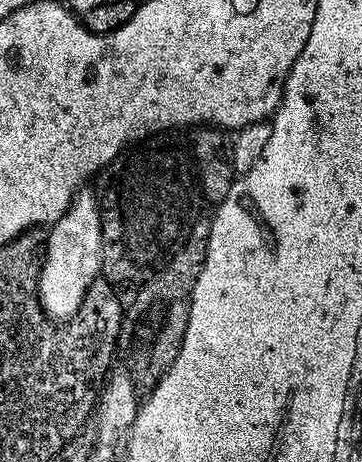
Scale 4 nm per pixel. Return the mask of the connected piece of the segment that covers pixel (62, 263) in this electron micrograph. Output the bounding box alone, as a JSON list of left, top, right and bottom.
[39,205,103,321]

